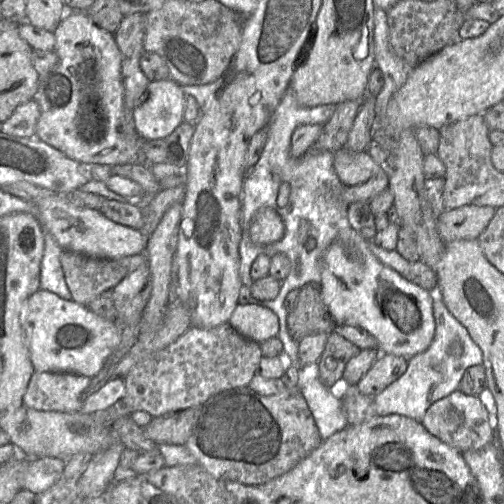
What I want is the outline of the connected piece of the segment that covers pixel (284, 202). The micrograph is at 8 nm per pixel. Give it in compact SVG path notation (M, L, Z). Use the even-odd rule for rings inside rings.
M288 88L275 108L266 126L267 141L259 160L245 173L240 193L241 241L239 244L239 277L243 285L250 288L253 279L250 268L260 254L269 257L285 254L291 264L288 276L281 282L278 295L273 300L258 300L250 297L248 303L272 310L279 319L277 338L281 340L288 364L301 369L298 357L298 342L292 339L287 328L287 313L284 300L293 289L300 289L310 282L321 283L323 257L329 246L340 233L349 229L348 203L344 200L345 185L334 169L334 152L310 149L301 157L291 157L290 143L294 130L300 125L324 125L331 118L336 105L326 104L315 107L299 105L293 91ZM262 207L274 209L281 217L285 231L283 237L274 243L252 242L249 228L255 213Z

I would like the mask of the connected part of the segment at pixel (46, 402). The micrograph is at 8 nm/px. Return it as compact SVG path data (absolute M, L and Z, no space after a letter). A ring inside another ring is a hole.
M36 372L32 375L22 404L38 411L76 412L82 406L81 394L91 378L67 372Z

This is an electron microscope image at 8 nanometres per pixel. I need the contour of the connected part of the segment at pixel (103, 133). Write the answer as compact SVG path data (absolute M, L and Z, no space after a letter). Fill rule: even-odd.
M81 11L66 12L64 17L53 29L53 34L55 36L54 52L58 56L58 63L46 74L39 75L38 89L34 95L34 100L38 103L40 108L40 117L36 125L35 137L61 151L67 157L83 164L105 164L109 166L118 164L146 164L150 166L142 155L141 144L143 139L137 140L136 143L135 138L126 136L126 134L122 132L122 122L125 117L124 85L121 75L121 54L115 43L114 35L96 25L86 12Z

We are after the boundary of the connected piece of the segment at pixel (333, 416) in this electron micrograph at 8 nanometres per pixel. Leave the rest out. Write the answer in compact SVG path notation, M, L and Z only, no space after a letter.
M319 378L308 381L302 388L302 393L322 441L348 426L341 400L336 398Z

